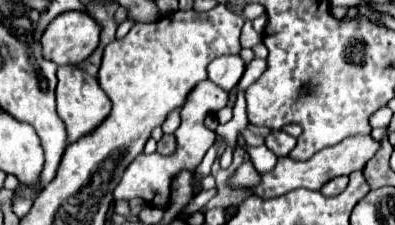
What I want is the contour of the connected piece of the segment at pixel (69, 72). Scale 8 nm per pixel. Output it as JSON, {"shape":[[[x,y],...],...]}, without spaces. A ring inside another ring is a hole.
{"shape":[[[59,66],[57,70],[57,114],[65,122],[69,142],[77,142],[79,138],[91,134],[111,112],[111,102],[107,94],[101,90],[97,78],[91,78],[87,72],[77,66]]]}

